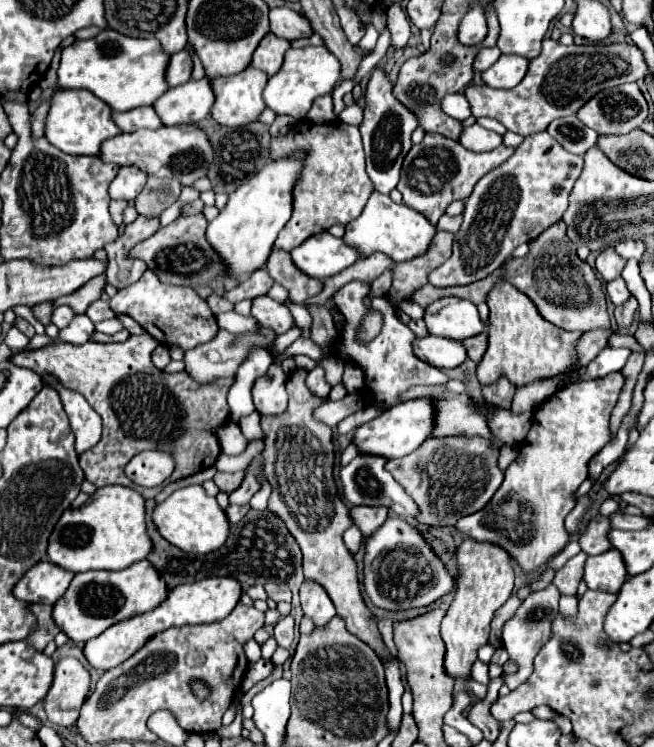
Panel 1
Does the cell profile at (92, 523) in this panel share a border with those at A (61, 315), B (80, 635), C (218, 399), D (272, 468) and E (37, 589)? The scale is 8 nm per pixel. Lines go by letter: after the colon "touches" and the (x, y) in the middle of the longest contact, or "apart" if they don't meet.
A: apart
B: touches (112, 570)
C: touches (125, 486)
D: apart
E: touches (61, 566)

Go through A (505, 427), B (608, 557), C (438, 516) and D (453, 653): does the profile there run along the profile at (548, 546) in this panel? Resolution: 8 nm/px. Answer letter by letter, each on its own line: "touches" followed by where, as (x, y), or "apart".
A: touches (528, 429)
B: apart
C: touches (484, 505)
D: touches (494, 544)

